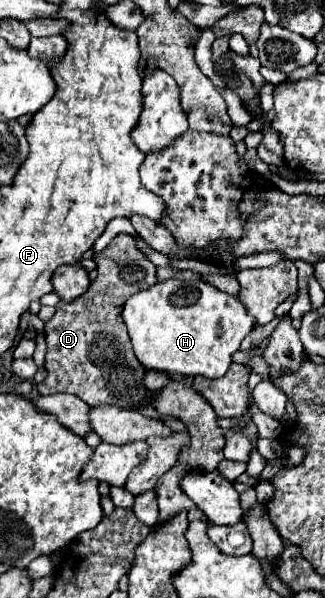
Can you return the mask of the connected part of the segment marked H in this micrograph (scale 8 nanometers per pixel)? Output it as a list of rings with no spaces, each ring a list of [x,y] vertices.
[[[157,281],[153,287],[131,295],[125,301],[121,315],[129,329],[133,351],[145,367],[177,371],[181,375],[205,375],[209,379],[217,379],[227,373],[231,355],[239,349],[243,337],[253,329],[253,317],[245,313],[245,307],[235,295],[221,293],[217,287],[203,281]]]

